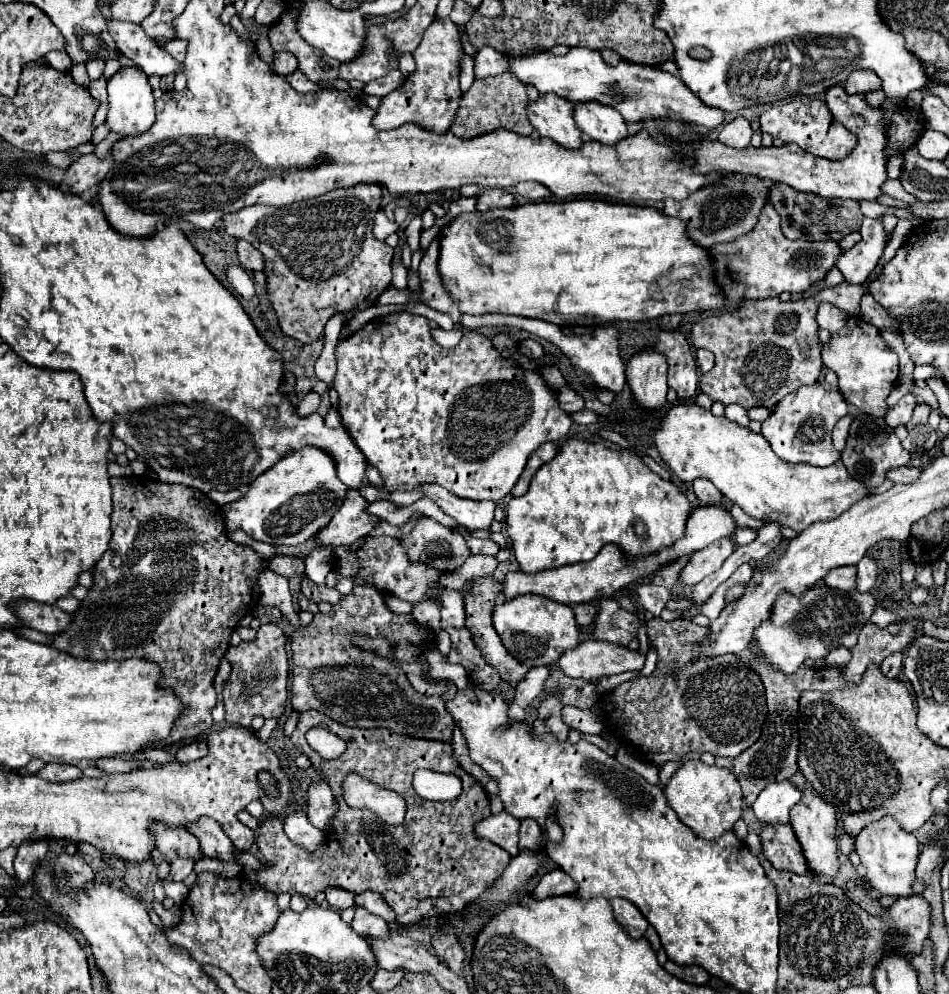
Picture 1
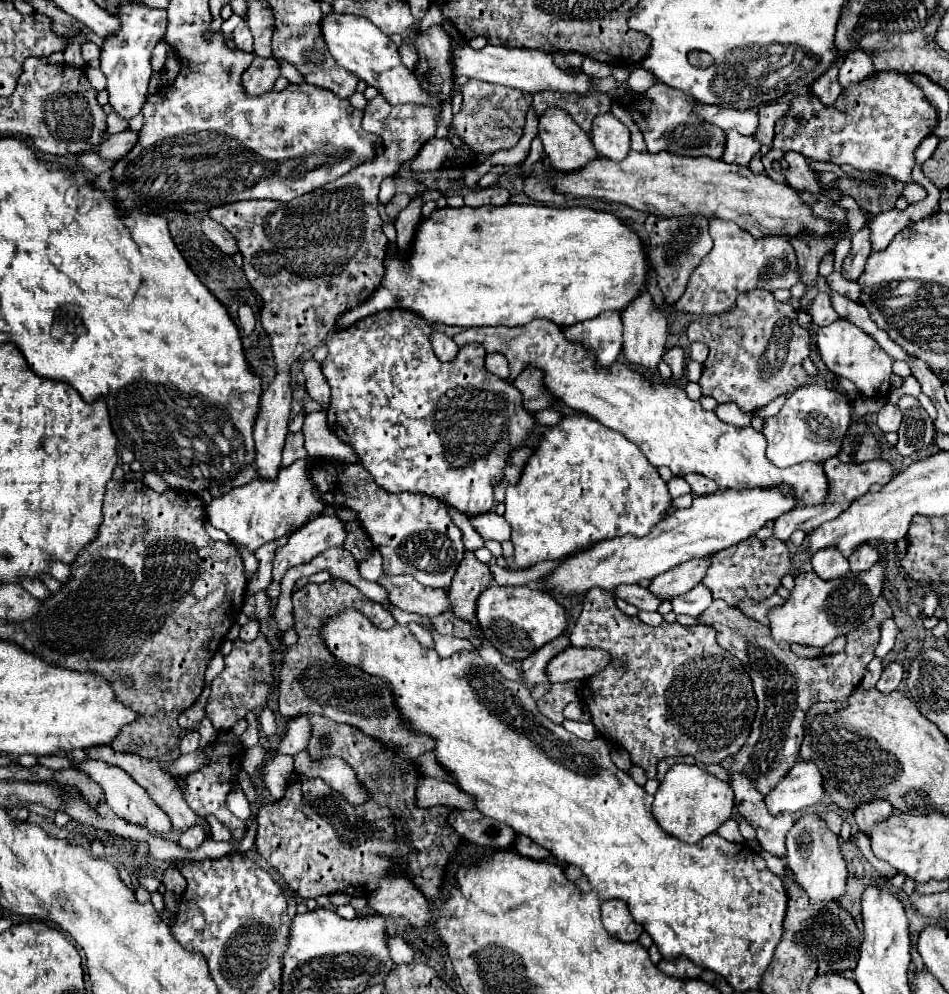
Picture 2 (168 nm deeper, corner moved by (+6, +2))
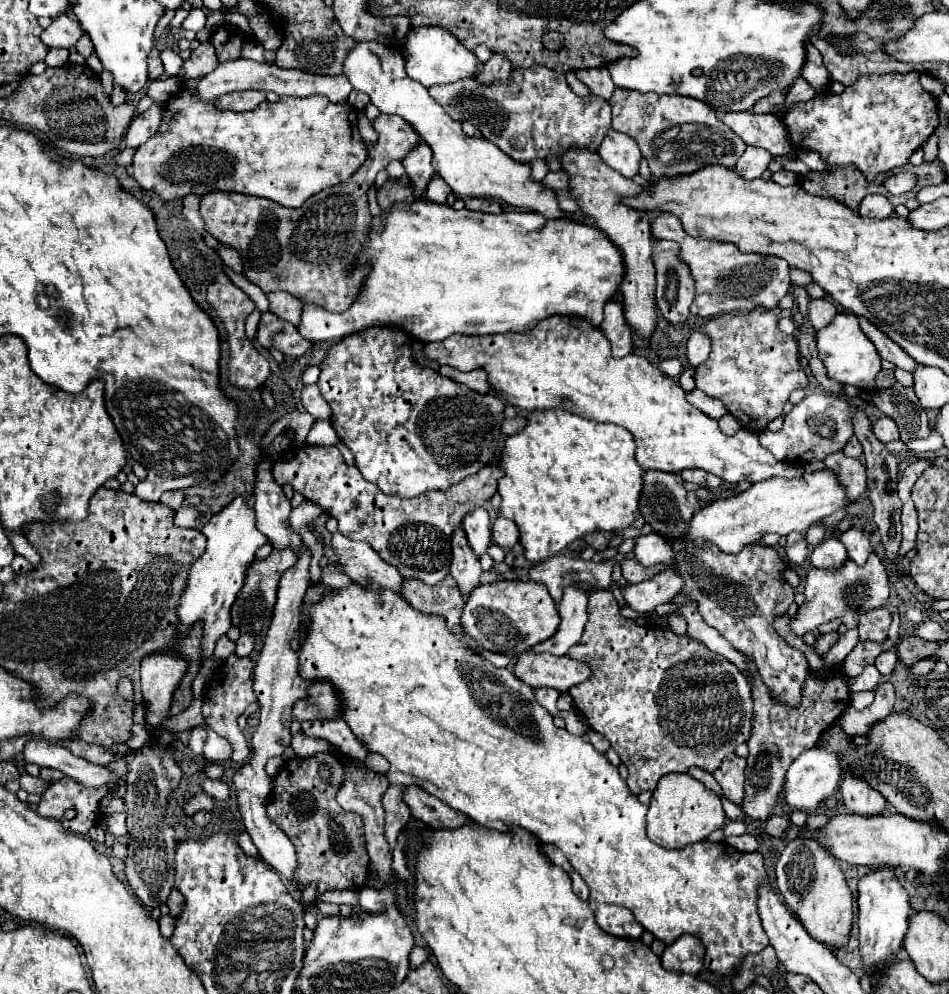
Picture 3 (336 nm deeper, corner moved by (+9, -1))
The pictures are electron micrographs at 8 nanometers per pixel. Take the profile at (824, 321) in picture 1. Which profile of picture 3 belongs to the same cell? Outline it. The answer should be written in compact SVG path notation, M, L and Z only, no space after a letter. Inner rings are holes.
M812 299L808 303L808 319L816 331L822 329L824 325L828 325L836 313L838 313L836 305L828 299Z

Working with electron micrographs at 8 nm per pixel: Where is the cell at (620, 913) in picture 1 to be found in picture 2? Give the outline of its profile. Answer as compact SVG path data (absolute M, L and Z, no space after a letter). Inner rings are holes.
M607 900L601 904L601 920L605 930L623 940L623 942L635 942L639 934L643 932L641 924L637 924L623 900Z

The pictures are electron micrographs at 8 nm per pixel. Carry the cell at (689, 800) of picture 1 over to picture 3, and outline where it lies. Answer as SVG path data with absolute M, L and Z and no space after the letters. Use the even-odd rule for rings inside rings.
M670 773L658 781L652 793L646 815L646 835L650 841L664 849L682 849L686 845L704 841L712 831L722 829L724 821L726 815L716 793L708 791L688 773Z

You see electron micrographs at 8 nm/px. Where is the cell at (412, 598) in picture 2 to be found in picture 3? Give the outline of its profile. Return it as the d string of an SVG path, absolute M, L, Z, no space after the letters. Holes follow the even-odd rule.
M334 533L330 543L340 567L344 569L344 575L348 575L352 581L368 585L368 579L372 579L372 589L382 587L400 593L400 583L404 579L400 577L398 569L382 561L370 545L364 545L360 541L348 541L346 537L340 537L340 533Z

